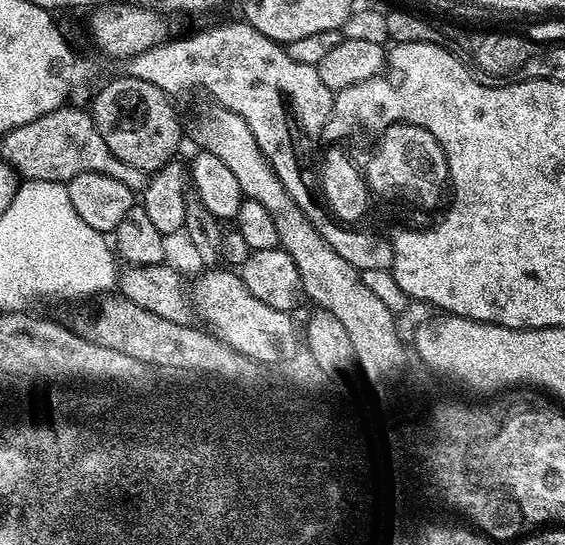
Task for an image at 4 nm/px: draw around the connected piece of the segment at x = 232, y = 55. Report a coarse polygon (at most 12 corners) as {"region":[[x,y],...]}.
{"region":[[245,20],[125,59],[168,96],[203,90],[244,120],[274,170],[296,154],[286,94],[335,91]]}

